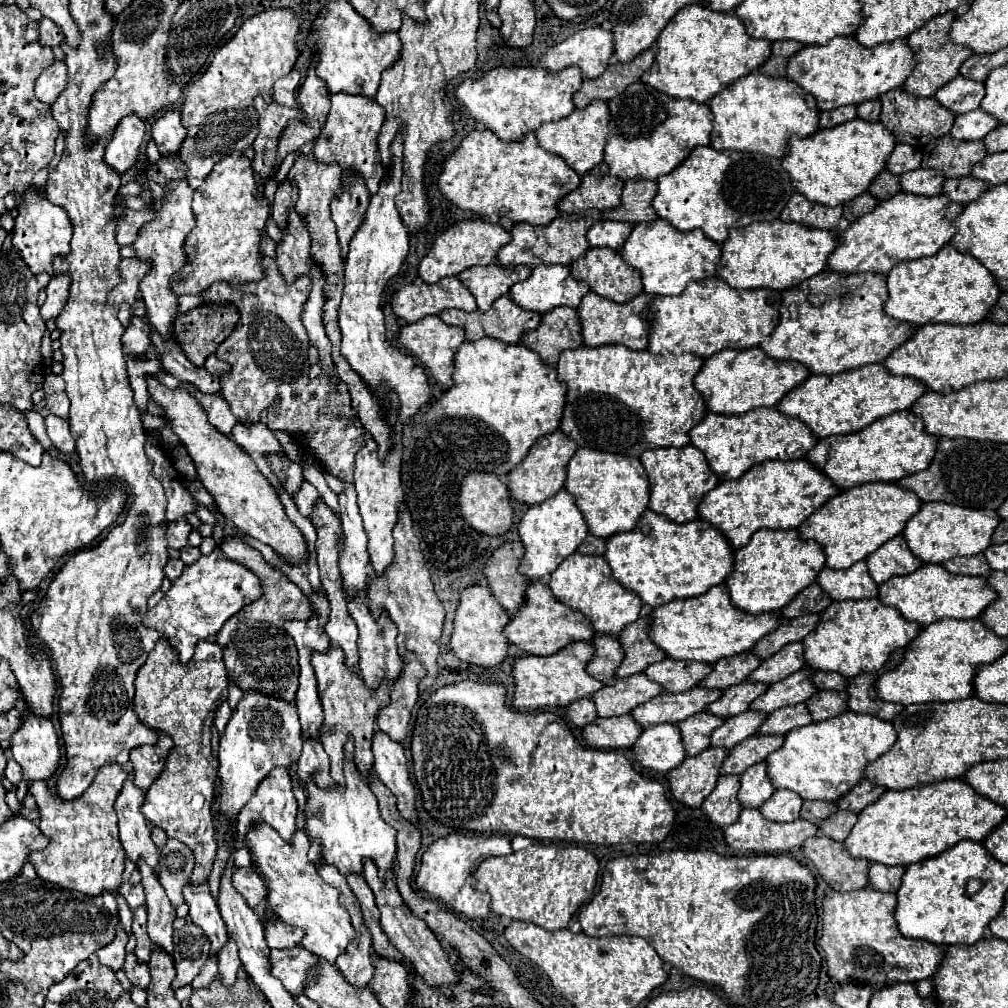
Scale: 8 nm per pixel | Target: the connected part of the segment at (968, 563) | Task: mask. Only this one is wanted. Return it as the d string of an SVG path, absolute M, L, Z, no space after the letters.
M982 553L970 555L970 557L954 557L950 561L944 561L942 567L948 569L950 573L956 573L956 575L980 575L980 577L986 577L990 573L990 567L988 567L986 557Z

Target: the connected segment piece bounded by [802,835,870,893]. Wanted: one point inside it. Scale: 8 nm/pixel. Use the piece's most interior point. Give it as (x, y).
(832, 863)

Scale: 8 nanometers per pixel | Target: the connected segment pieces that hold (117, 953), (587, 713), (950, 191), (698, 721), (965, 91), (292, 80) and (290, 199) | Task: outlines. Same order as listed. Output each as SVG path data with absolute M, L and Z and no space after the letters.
M114 915L112 921L114 921L114 927L116 927L116 935L114 935L112 943L108 943L106 947L98 949L96 955L98 955L100 963L104 963L104 965L108 965L108 967L112 967L112 969L116 971L116 969L120 969L122 963L124 963L124 953L126 953L124 947L126 947L128 935L126 935L126 931L124 931L118 915Z
M576 699L566 705L566 717L574 727L584 727L584 723L592 723L592 719L596 719L598 715L590 699Z
M960 177L960 179L946 179L942 185L942 195L954 203L966 205L966 203L978 199L986 189L988 189L988 185L980 183L978 179Z
M708 711L696 713L696 715L680 721L678 729L682 735L682 745L688 751L688 755L696 755L696 753L702 753L704 749L708 749L712 729L720 727L722 723L724 723L722 717L714 717Z
M956 77L942 85L934 99L942 103L946 109L950 109L954 115L968 113L980 105L980 99L984 97L984 83L966 79L966 77Z
M292 69L286 77L282 77L282 79L278 79L274 83L272 99L280 101L284 105L296 107L296 89L298 89L298 83L300 83L300 73L296 69Z
M284 179L278 189L276 189L276 197L274 197L274 205L272 205L272 219L276 221L278 227L284 227L284 215L288 215L288 207L296 205L296 187L292 187L290 179Z

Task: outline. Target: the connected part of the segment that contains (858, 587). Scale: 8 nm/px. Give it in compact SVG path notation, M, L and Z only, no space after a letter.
M858 561L844 571L824 567L816 577L816 583L830 595L832 601L876 597L876 583L868 575L864 561Z

